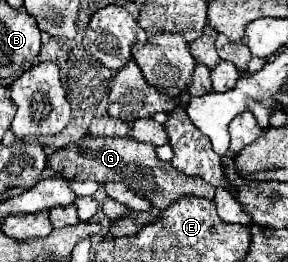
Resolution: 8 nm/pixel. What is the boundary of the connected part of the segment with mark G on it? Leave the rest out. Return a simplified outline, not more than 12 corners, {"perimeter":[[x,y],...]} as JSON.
{"perimeter":[[84,136],[48,168],[126,184],[158,210],[214,198],[204,178],[134,138]]}

